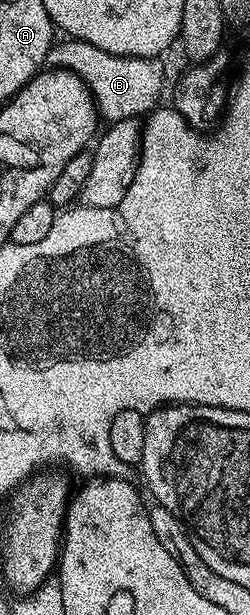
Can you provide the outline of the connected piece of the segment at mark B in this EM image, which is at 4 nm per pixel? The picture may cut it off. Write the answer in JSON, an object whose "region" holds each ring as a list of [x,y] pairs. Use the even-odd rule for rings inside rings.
{"region":[[[67,37],[62,41],[56,42],[49,49],[46,66],[80,75],[95,99],[96,111],[108,124],[143,117],[156,110],[160,102],[158,99],[163,95],[163,67],[158,58],[130,59],[128,55],[105,53],[80,39]]]}

